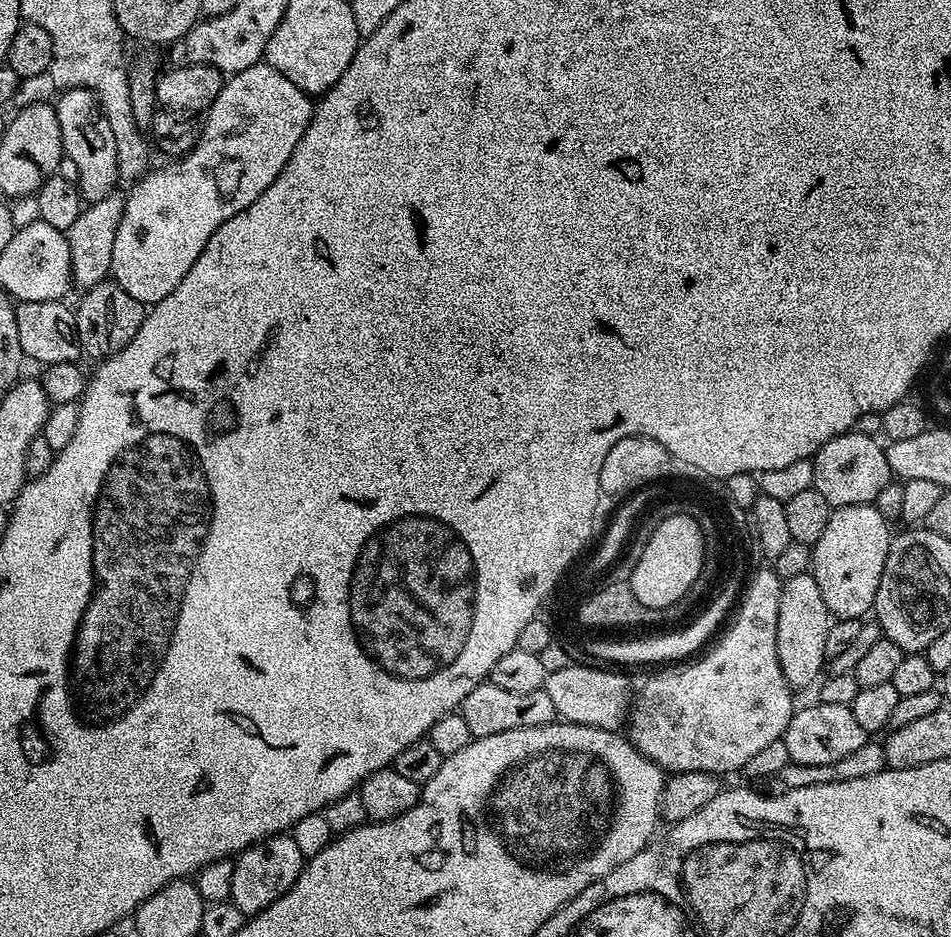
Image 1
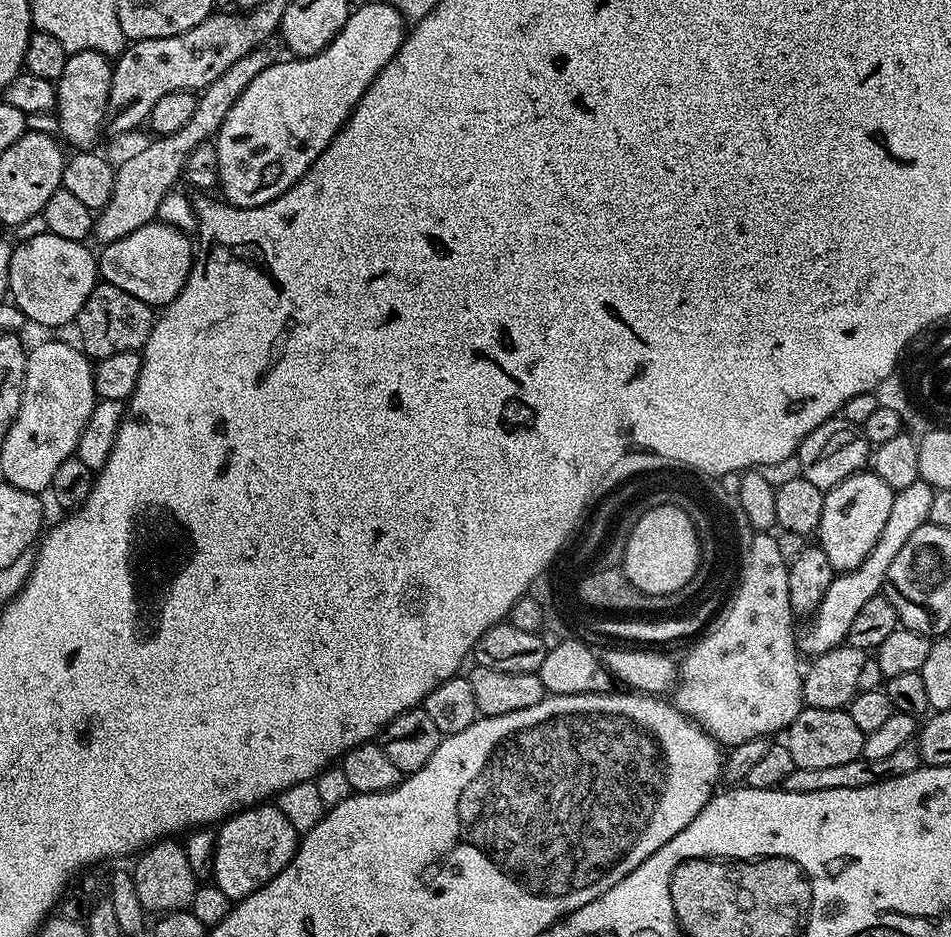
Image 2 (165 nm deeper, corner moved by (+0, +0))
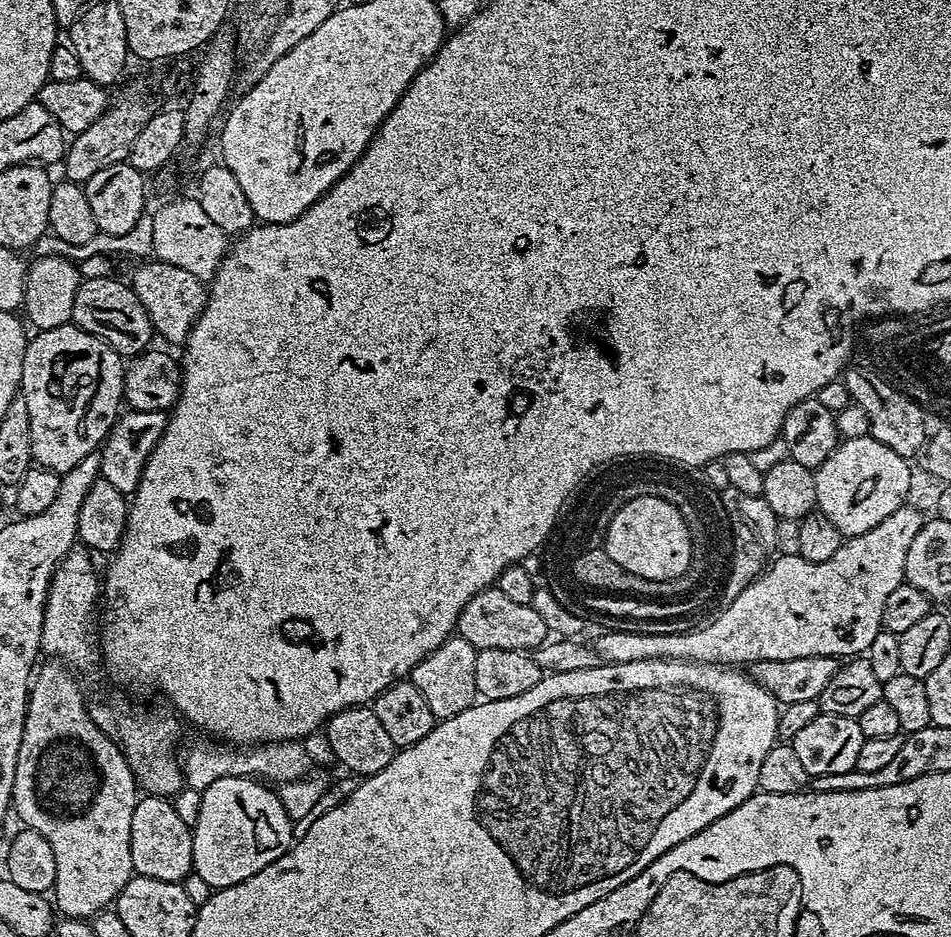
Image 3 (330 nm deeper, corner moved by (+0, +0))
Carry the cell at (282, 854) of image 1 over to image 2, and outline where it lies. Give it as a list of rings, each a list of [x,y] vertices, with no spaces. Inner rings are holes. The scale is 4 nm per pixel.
[[[260,802],[251,808],[245,808],[243,812],[235,812],[219,825],[220,832],[215,833],[216,849],[212,855],[212,875],[211,879],[233,902],[245,900],[250,894],[254,894],[266,882],[270,882],[280,871],[292,861],[292,855],[296,853],[298,834],[294,826],[290,826],[290,818],[282,814],[282,810],[277,808],[275,803]]]

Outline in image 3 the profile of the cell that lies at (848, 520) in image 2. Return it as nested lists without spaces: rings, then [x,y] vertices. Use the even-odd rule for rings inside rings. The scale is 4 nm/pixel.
[[[871,434],[837,443],[830,458],[815,469],[817,509],[834,522],[841,537],[866,534],[882,518],[890,518],[894,510],[905,507],[904,499],[912,488],[912,468],[908,464],[905,457],[894,454],[890,446],[882,446]]]

